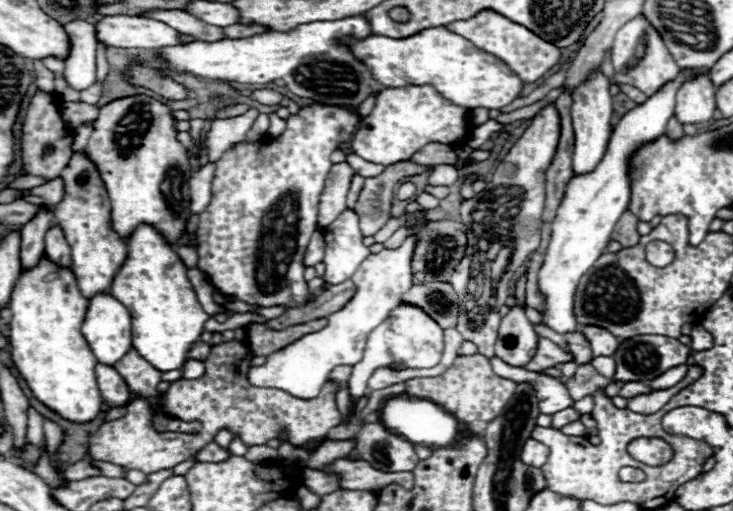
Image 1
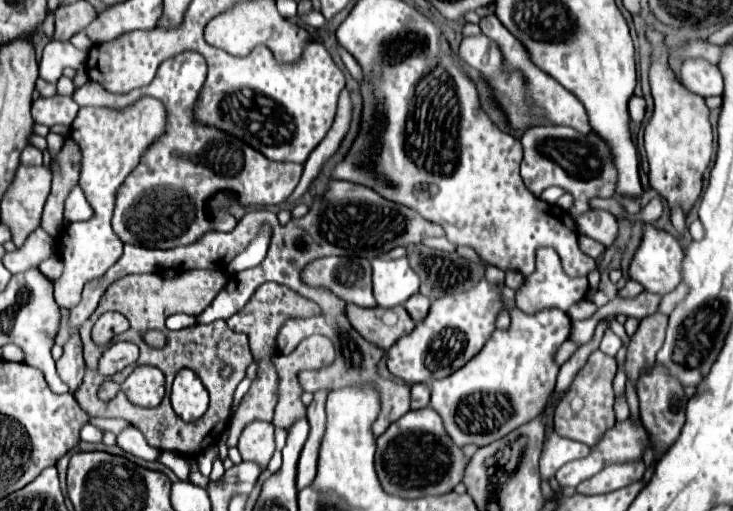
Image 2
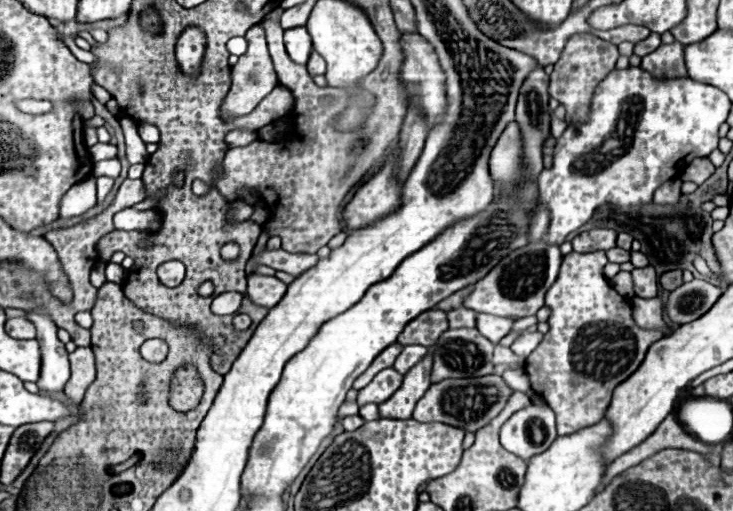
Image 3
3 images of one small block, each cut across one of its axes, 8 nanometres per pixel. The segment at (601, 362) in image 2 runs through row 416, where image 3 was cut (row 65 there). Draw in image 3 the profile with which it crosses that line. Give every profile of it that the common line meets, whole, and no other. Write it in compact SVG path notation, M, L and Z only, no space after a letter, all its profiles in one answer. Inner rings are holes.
M574 34L564 50L560 60L554 64L554 72L550 74L550 96L556 98L566 106L566 122L568 124L580 124L588 118L590 110L590 98L594 94L594 88L610 70L614 70L616 60L618 60L618 48L594 34Z

